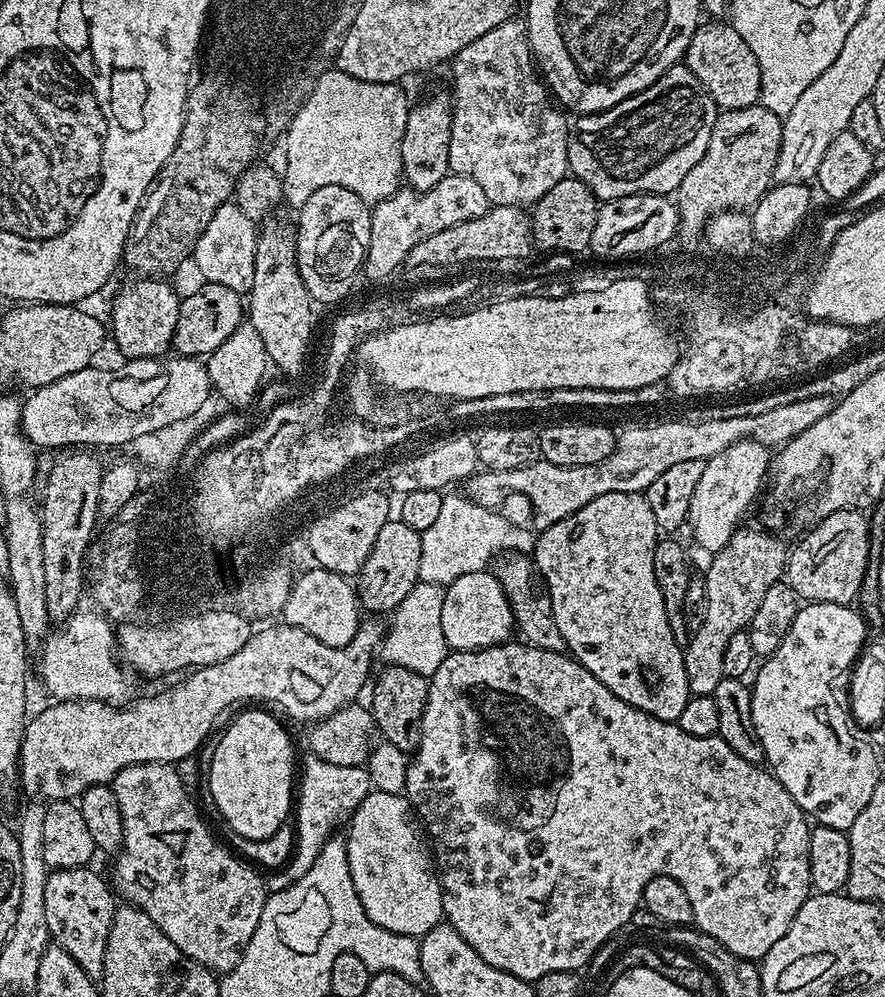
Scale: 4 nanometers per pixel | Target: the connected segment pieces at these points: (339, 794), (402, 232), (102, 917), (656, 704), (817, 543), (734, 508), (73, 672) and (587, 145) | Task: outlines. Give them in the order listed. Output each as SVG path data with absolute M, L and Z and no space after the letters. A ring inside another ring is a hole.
M308 754L305 755L304 769L298 772L298 791L294 796L294 831L296 833L295 849L283 870L276 870L267 877L266 887L269 893L281 892L310 866L314 866L314 858L322 850L322 846L337 831L336 828L352 819L356 811L369 792L373 791L372 780L368 776L367 767L364 766L334 766L334 762L322 762L322 758ZM296 816L296 820L295 820ZM272 876L272 877L271 877Z
M449 174L425 192L414 192L411 188L401 187L393 196L378 202L372 208L370 222L370 246L364 260L363 273L372 280L386 279L399 265L407 261L407 256L424 238L438 234L438 230L446 230L446 226L458 226L458 222L466 222L470 218L482 218L490 205L482 186L474 182L474 178Z
M85 866L49 871L45 890L46 926L54 943L66 950L86 975L100 978L104 974L106 942L110 938L110 926L114 922L118 900L109 881L107 884L94 869Z
M639 492L630 494L602 494L602 498L594 498L594 502L586 502L582 510L562 518L562 522L554 522L554 526L543 529L535 537L534 567L540 576L544 575L543 587L546 589L547 603L552 607L552 616L558 624L558 629L565 639L566 649L606 690L610 690L622 702L642 710L659 720L679 721L682 709L686 706L690 695L686 682L686 666L684 665L684 648L676 641L672 633L673 621L670 619L666 606L662 602L662 590L658 590L658 582L654 578L654 546L658 539L658 529L654 522L654 514L650 510L647 495Z
M851 508L838 510L828 516L820 516L817 524L797 542L791 545L786 565L786 583L796 591L801 601L814 604L847 604L851 605L859 597L863 576L868 562L868 520L863 511Z
M736 440L730 446L726 446L726 450L704 461L702 478L698 481L698 487L691 498L687 523L698 547L705 548L708 554L715 554L722 550L722 546L726 546L726 542L741 525L740 518L752 499L761 495L760 487L763 484L765 487L769 472L769 445L757 440Z
M86 608L77 609L75 612L68 617L66 623L59 628L62 628L58 631L56 629L51 631L47 638L43 641L41 650L42 654L40 656L40 676L47 688L47 690L53 695L52 698L57 701L61 700L96 700L102 701L108 704L115 704L117 706L122 706L126 703L129 703L136 695L136 682L134 679L135 675L129 670L126 669L119 661L118 661L118 638L113 626L113 623L104 616L104 614L99 611L90 609L86 610Z
M683 63L675 64L666 70L662 78L658 78L658 82L618 102L618 106L601 112L580 114L571 121L568 134L569 173L586 182L600 202L617 200L623 196L639 196L641 192L675 193L686 174L698 166L698 162L702 162L702 154L706 154L710 130L714 130L717 115L716 99L704 89L700 79Z

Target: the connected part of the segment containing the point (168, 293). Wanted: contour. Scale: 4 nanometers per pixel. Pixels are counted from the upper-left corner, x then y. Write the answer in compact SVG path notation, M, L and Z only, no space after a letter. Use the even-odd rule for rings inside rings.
M132 278L129 284L121 286L120 293L113 298L110 336L112 340L116 339L125 358L160 358L173 347L181 297L176 296L175 290L167 282L164 278ZM152 336L164 336L164 348L156 348L156 344L152 344Z

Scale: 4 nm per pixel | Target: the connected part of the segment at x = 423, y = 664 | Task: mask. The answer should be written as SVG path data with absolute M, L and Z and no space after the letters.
M419 581L402 598L402 602L391 613L392 625L387 625L384 642L382 645L382 656L388 659L389 665L414 670L418 674L431 677L442 666L442 662L449 654L449 646L442 634L442 600L444 588L439 584Z

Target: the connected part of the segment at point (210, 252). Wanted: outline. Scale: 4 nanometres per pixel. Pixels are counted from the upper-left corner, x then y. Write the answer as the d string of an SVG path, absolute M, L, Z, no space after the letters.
M234 202L221 205L193 250L192 262L195 262L202 276L200 278L206 282L226 286L239 294L250 292L254 280L257 231L257 223L242 214Z

